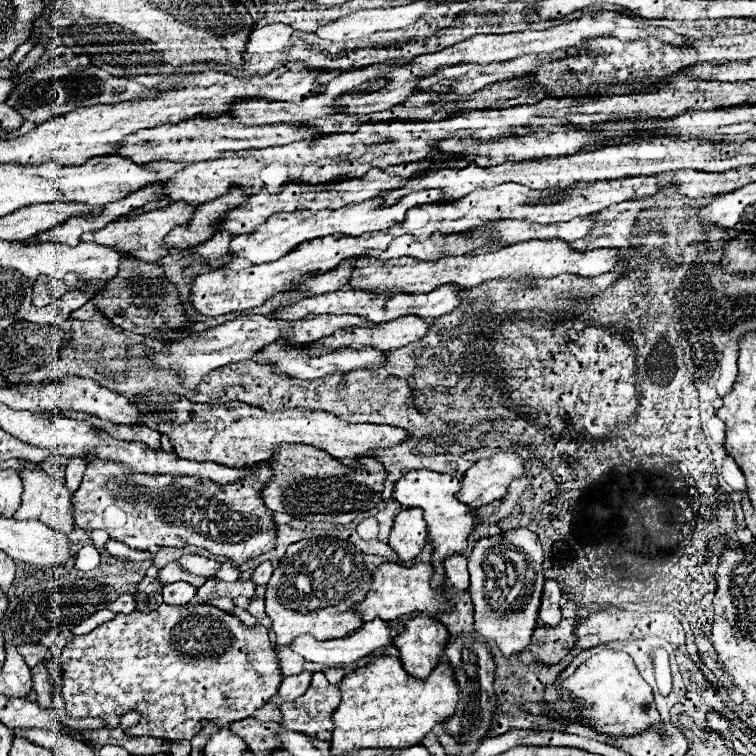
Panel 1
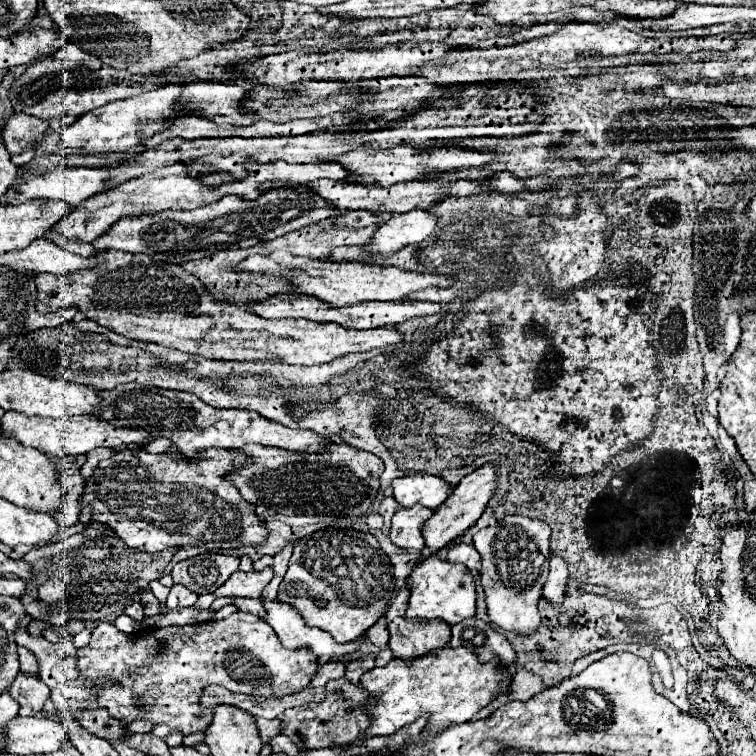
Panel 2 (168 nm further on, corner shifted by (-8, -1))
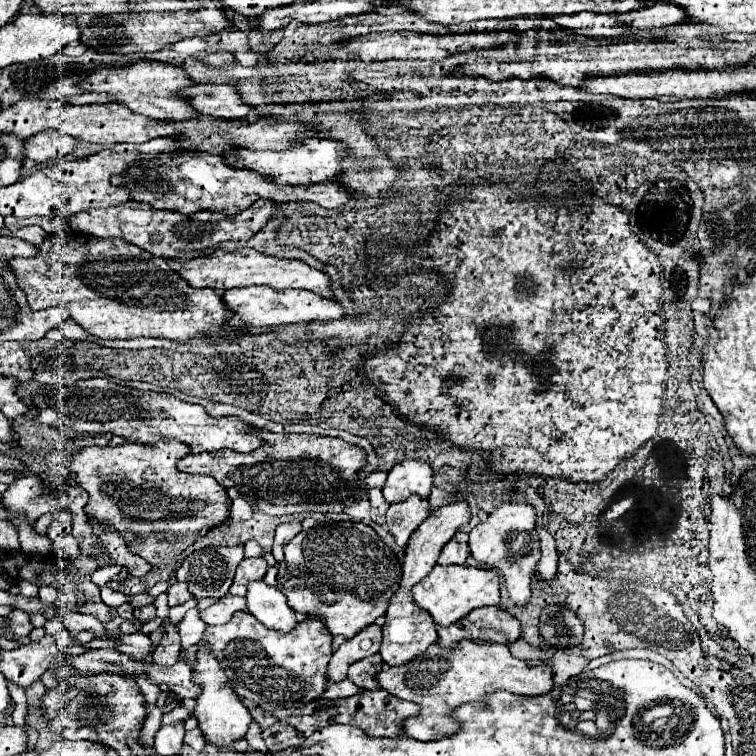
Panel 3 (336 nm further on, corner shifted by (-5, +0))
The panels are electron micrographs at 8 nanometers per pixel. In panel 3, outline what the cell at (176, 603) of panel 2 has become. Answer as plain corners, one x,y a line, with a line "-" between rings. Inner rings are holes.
175,582
167,590
167,598
169,598
169,606
179,606
179,604
185,604
191,598
191,594
189,594
185,582

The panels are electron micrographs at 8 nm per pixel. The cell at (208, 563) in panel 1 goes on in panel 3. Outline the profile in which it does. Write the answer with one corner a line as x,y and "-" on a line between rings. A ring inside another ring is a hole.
209,546
189,554
175,574
177,582
187,582
195,598
221,598
227,594
237,564
243,560
243,546

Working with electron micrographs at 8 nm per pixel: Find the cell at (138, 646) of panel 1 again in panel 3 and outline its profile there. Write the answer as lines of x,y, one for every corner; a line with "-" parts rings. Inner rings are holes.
235,612
223,626
207,626
201,642
181,650
181,660
193,668
199,648
209,648
239,698
255,702
277,718
287,718
293,708
317,700
323,694
327,684
327,664
333,656
331,640
333,636
317,616
307,616
293,632
279,634
265,628
249,612

